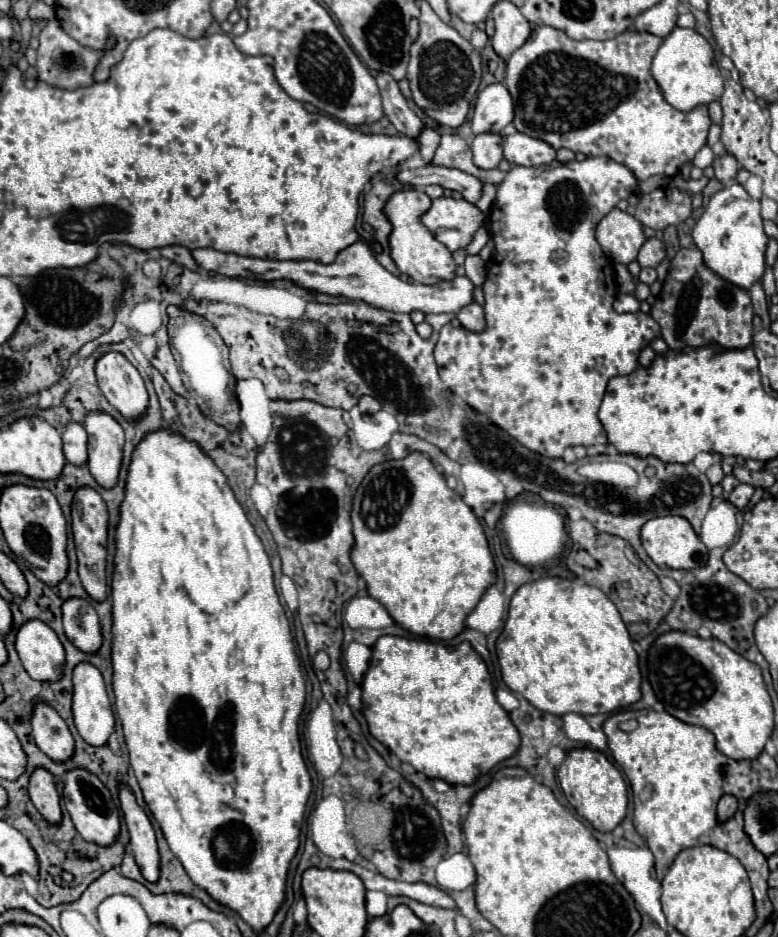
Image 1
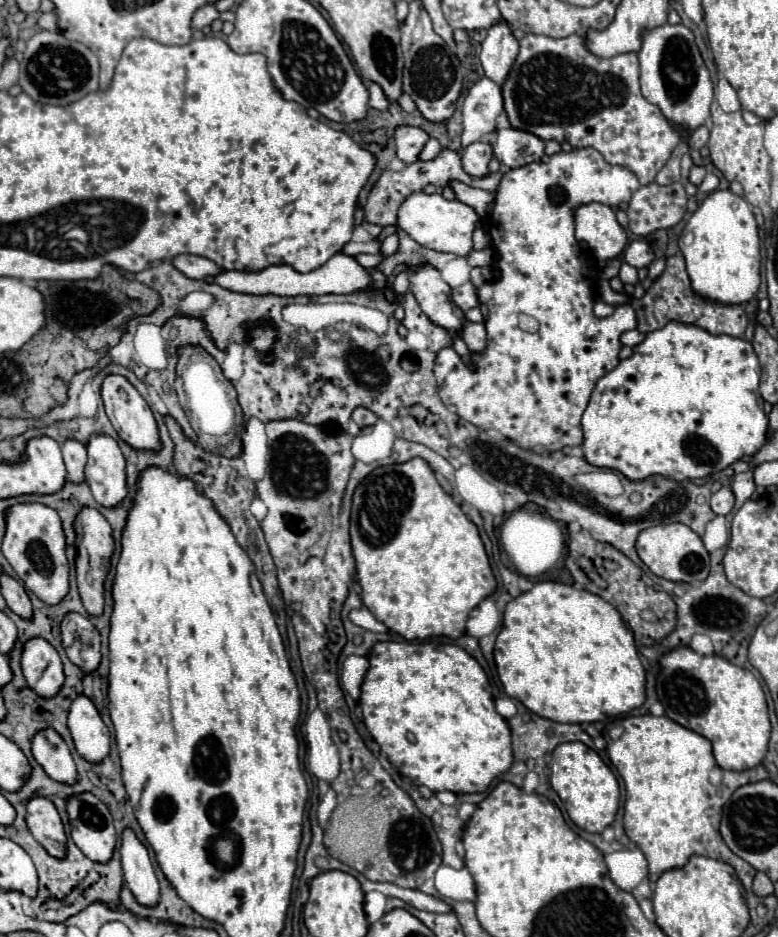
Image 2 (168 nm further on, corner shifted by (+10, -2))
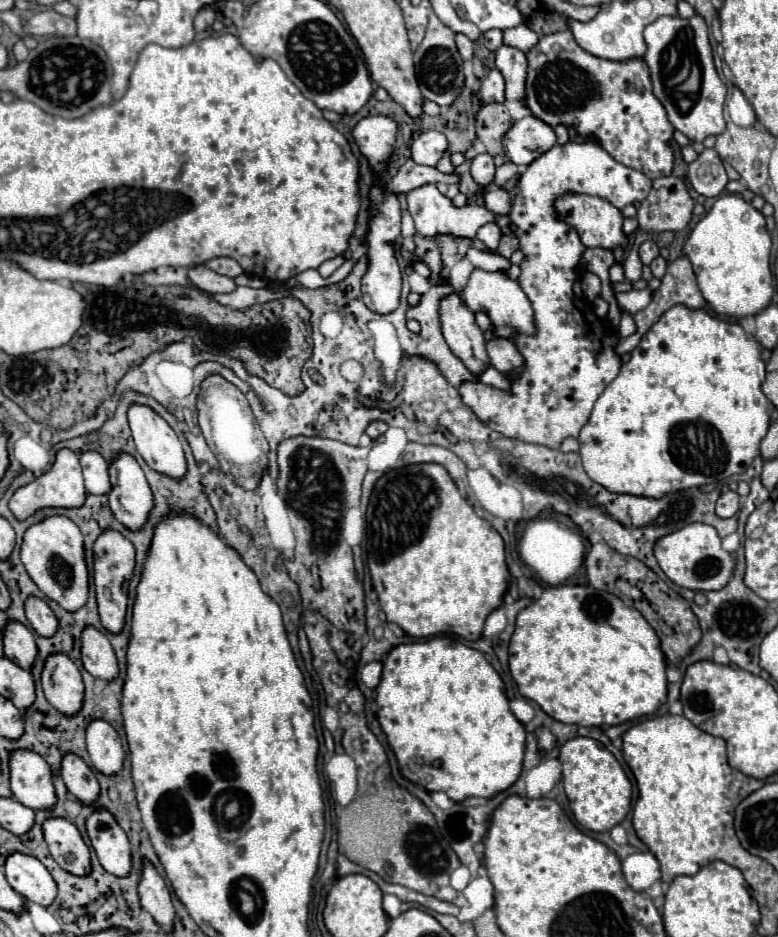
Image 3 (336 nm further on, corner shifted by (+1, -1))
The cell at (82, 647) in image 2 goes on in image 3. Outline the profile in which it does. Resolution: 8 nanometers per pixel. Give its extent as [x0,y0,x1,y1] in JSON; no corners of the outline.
[82,626,118,682]

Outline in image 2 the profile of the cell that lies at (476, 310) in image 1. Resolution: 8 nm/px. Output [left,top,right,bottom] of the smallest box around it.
[463,323,487,353]

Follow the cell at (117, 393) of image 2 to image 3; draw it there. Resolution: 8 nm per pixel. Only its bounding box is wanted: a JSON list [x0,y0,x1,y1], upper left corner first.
[126,402,186,478]

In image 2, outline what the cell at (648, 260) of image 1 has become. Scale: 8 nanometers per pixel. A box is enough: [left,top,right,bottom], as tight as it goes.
[623,241,655,267]

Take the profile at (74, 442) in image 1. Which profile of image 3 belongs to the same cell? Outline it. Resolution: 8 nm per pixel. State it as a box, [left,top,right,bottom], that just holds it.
[80,452,110,494]

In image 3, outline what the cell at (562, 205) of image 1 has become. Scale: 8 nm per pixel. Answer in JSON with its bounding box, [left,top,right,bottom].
[458,142,652,448]

